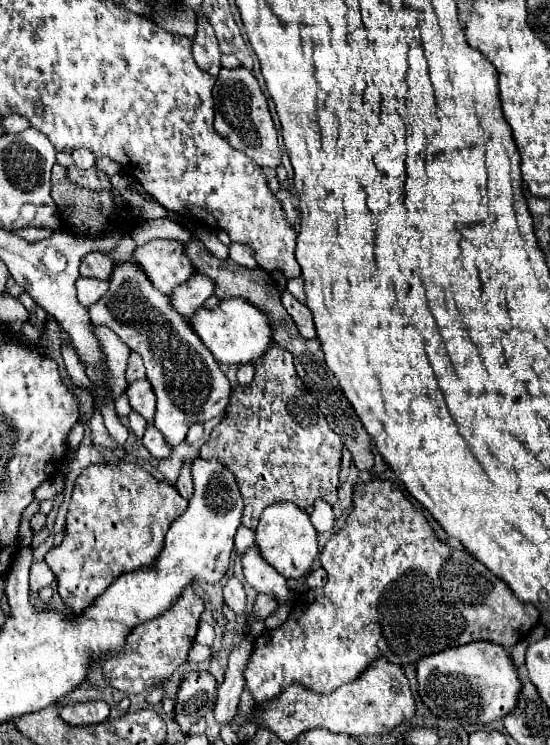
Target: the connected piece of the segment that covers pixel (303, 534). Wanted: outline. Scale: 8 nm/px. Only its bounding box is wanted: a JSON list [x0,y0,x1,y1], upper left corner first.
[256,503,318,579]

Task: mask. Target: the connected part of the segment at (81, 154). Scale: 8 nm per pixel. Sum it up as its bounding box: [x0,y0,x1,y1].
[72,149,96,169]

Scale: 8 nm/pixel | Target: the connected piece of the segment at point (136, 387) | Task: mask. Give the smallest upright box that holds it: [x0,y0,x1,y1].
[126,379,156,425]

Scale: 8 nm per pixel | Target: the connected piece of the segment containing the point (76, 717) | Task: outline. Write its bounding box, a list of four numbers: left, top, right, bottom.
[60,701,110,725]

